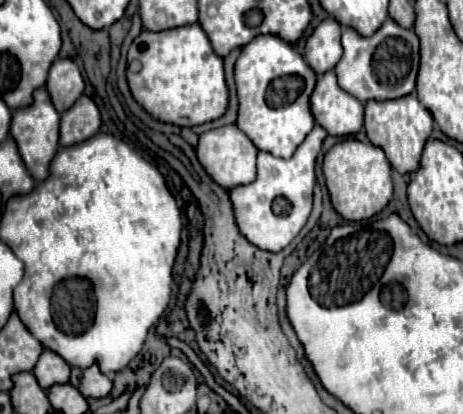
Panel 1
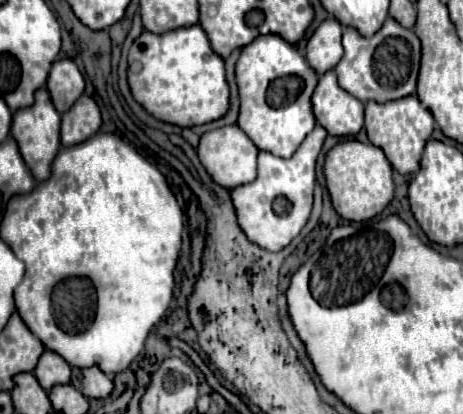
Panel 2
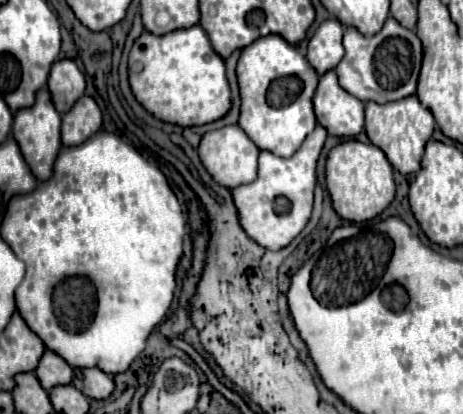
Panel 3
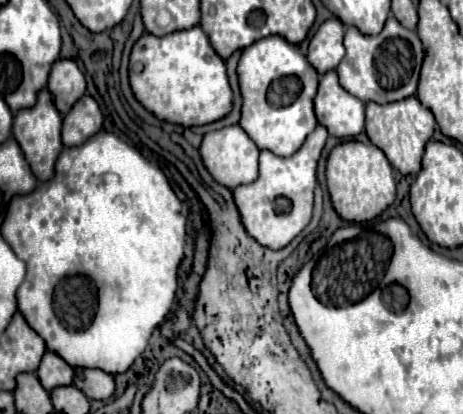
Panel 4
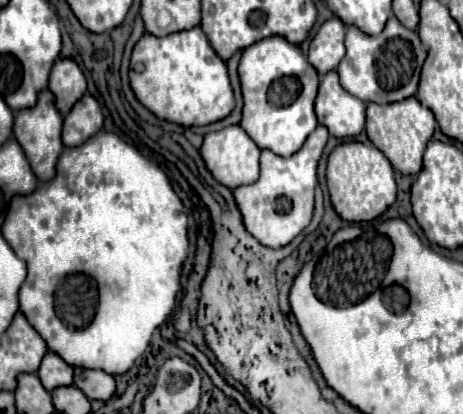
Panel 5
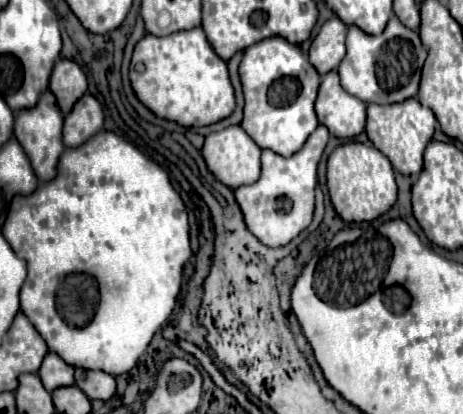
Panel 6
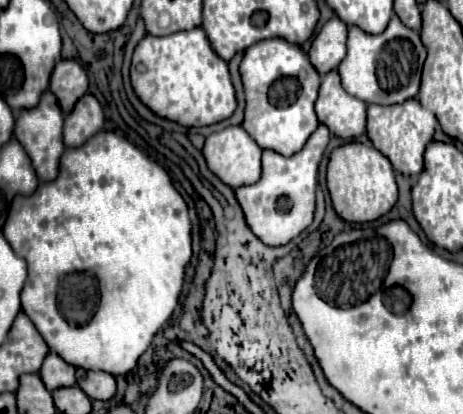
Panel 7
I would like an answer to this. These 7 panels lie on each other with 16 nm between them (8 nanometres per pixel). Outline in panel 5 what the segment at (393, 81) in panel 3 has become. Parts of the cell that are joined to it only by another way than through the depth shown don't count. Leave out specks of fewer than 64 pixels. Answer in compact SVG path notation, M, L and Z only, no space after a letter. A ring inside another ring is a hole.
M390 16L386 28L378 36L368 36L356 26L348 26L346 32L346 56L338 66L340 84L346 92L360 98L362 102L392 104L416 96L420 70L426 60L426 50L418 38L418 32L408 30Z

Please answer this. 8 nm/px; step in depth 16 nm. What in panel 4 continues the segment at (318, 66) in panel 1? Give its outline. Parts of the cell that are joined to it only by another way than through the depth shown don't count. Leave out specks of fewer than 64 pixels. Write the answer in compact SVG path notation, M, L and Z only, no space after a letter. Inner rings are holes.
M338 18L326 20L308 46L308 62L320 76L334 70L344 58L344 24Z

